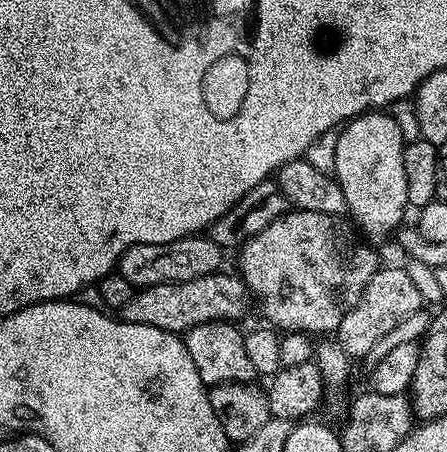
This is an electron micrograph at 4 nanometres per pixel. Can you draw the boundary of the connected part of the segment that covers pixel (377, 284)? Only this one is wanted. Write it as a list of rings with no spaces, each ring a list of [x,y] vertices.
[[[378,267],[371,282],[367,282],[359,302],[355,302],[355,306],[345,315],[343,322],[339,322],[335,339],[341,343],[349,357],[368,357],[372,353],[375,342],[379,342],[379,338],[385,337],[393,327],[399,326],[403,318],[422,311],[422,308],[423,301],[420,298],[418,287],[411,282],[410,275],[405,272],[404,267]]]

